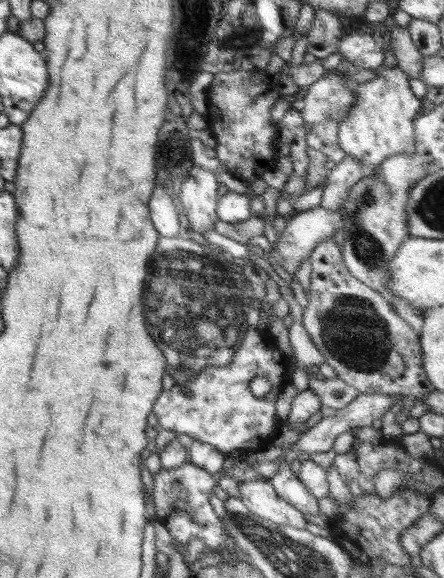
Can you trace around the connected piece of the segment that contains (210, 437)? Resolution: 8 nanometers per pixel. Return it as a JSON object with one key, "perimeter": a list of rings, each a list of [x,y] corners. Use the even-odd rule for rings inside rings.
{"perimeter":[[[248,328],[235,357],[227,365],[208,366],[197,373],[193,381],[161,392],[152,410],[158,418],[158,427],[209,444],[225,458],[233,450],[259,451],[275,438],[278,426],[275,402],[286,384],[289,367],[288,358],[281,354],[268,334],[257,328]],[[256,376],[263,376],[271,382],[271,390],[263,397],[253,395],[249,388]]]}

